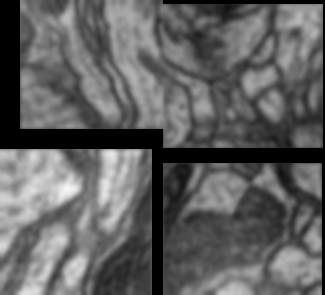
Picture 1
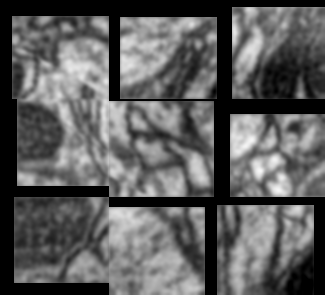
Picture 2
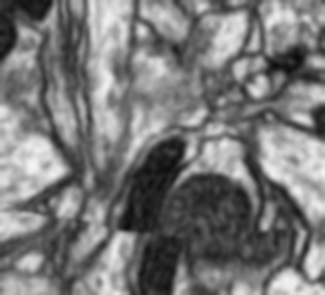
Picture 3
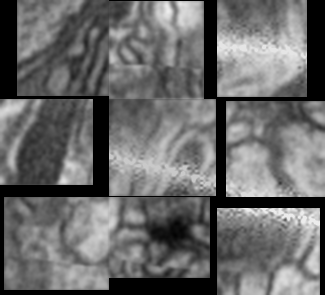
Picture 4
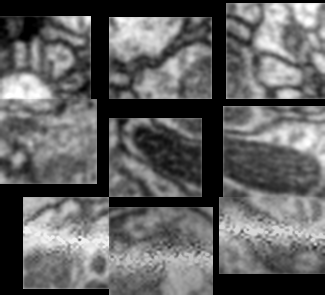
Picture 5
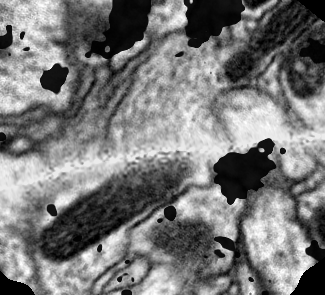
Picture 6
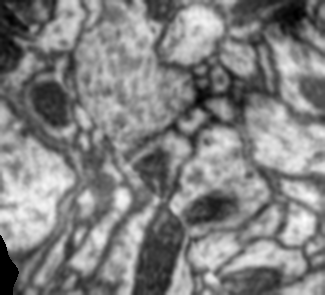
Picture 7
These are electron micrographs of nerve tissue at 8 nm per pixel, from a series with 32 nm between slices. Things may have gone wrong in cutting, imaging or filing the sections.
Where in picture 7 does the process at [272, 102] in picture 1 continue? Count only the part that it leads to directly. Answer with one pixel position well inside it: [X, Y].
[239, 59]

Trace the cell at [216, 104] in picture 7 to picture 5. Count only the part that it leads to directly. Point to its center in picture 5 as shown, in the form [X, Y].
[119, 78]

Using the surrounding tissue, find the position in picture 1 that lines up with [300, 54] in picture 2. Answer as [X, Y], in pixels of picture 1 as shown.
[136, 258]

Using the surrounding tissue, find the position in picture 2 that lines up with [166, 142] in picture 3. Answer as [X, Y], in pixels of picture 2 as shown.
[308, 259]

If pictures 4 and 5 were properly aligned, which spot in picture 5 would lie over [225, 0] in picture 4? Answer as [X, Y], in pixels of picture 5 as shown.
[128, 292]

